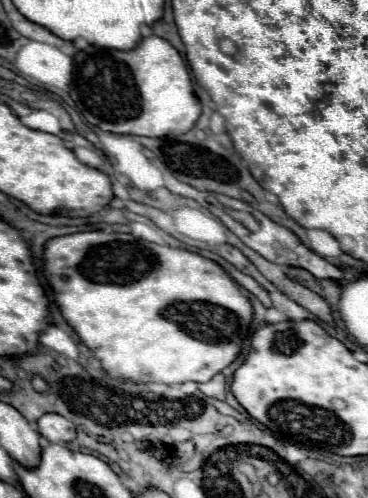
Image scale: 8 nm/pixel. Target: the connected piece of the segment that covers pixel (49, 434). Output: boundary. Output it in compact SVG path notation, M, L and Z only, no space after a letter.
M44 414L38 420L38 432L48 442L72 442L76 438L76 426L60 414Z

